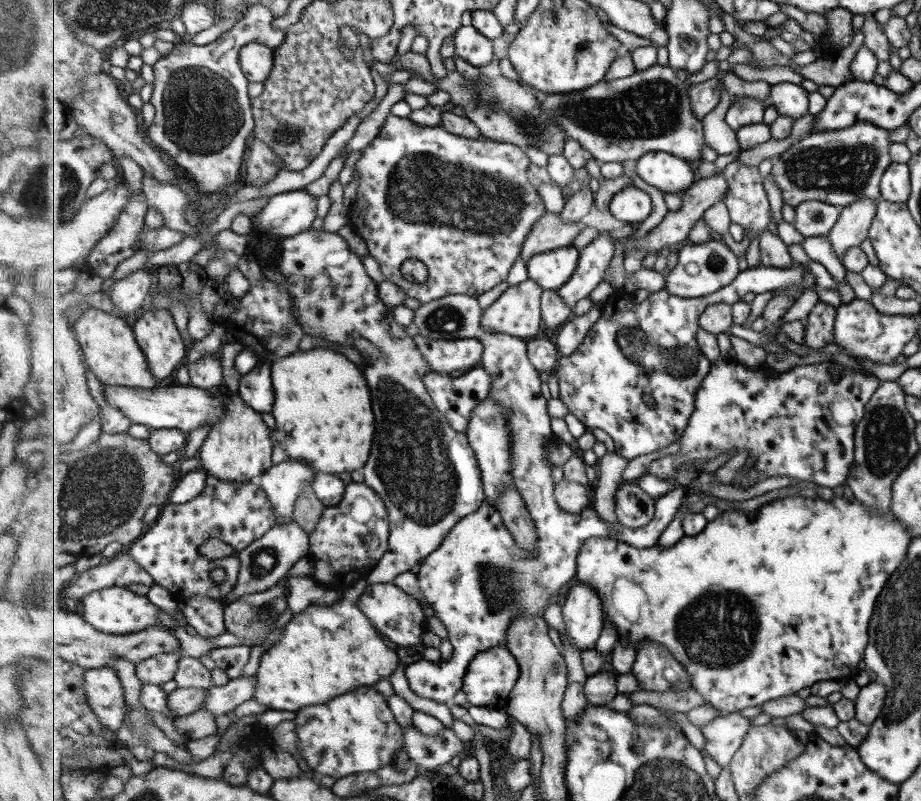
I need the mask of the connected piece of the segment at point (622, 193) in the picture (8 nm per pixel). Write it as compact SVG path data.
M632 184L614 194L609 202L609 210L615 219L638 227L653 212L653 202L645 190Z

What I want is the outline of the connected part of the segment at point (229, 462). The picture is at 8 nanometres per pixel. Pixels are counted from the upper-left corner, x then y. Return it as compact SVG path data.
M239 390L226 392L224 395L224 415L221 424L210 429L208 437L199 449L199 460L196 464L208 476L243 486L258 481L273 467L272 430L265 424L263 416L255 410L242 396Z

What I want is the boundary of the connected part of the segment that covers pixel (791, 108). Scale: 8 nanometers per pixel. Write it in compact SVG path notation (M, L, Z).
M781 82L771 87L770 98L783 116L803 118L809 112L809 92L800 84Z

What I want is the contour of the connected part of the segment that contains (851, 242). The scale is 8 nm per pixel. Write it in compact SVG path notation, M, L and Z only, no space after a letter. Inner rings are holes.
M860 198L840 208L835 224L825 235L839 260L844 250L858 246L867 237L876 211L876 201Z

